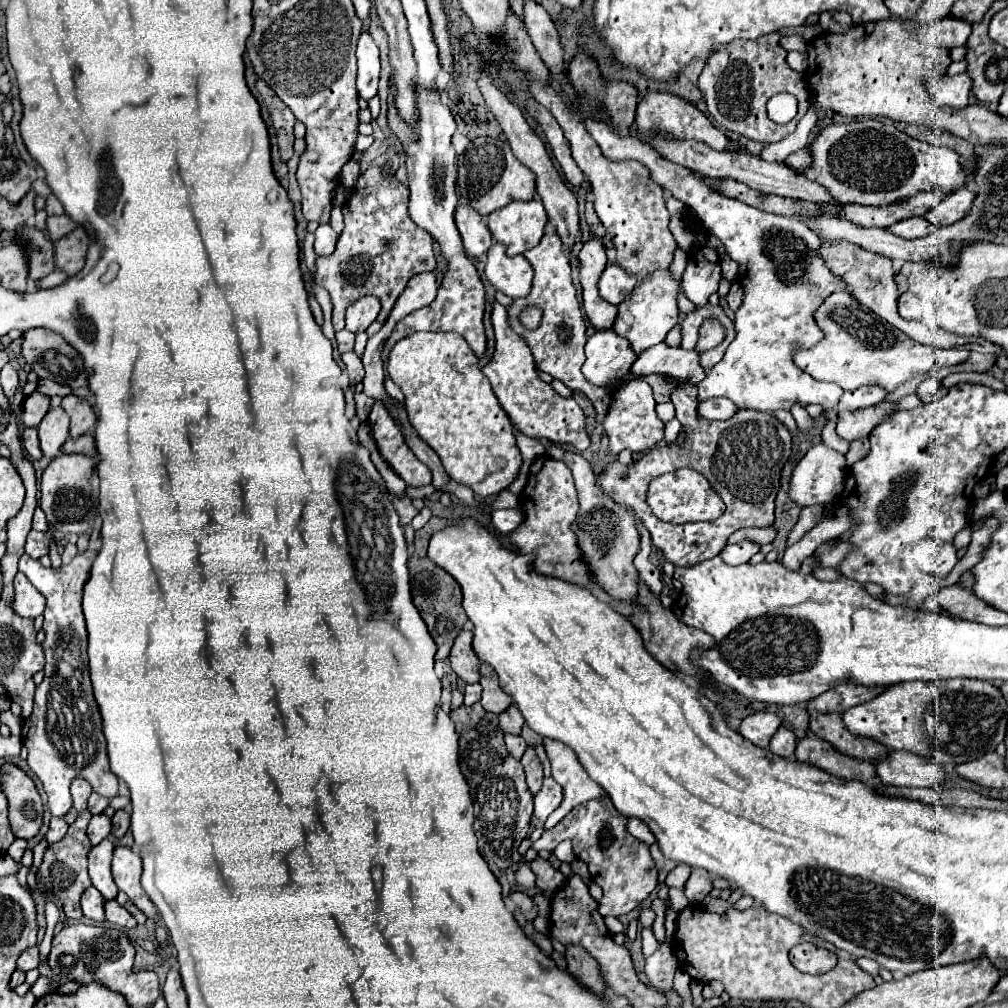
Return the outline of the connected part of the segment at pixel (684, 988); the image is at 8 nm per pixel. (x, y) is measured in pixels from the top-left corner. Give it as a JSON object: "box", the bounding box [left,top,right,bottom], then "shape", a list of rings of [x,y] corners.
{"box":[674,969,692,1000],"shape":[[[678,969],[674,976],[674,989],[684,1000],[692,1000],[690,991],[691,977],[683,970]]]}

